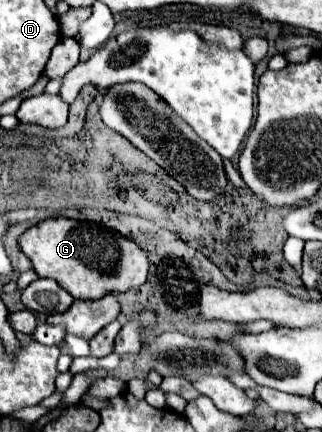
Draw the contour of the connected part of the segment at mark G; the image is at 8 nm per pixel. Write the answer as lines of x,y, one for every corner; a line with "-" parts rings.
63,216
47,218
25,230
19,236
19,246
41,278
55,280
73,298
95,300
105,294
127,292
147,280
147,254
143,254
135,242
129,242
129,238
93,222

